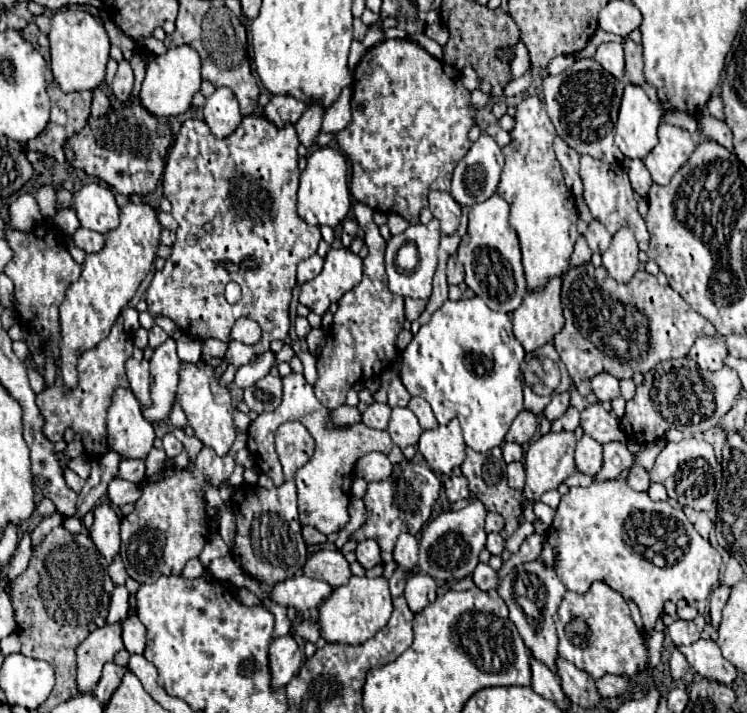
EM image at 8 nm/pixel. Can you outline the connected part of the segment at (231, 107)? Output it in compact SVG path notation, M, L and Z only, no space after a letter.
M218 87L204 105L204 121L216 137L230 135L240 123L242 115L238 109L236 95L228 87Z

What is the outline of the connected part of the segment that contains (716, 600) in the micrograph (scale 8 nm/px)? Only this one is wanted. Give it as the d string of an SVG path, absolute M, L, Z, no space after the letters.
M720 585L712 591L710 595L710 613L712 613L712 627L716 629L718 623L720 623L720 613L728 601L728 595L730 595L730 587L726 585Z

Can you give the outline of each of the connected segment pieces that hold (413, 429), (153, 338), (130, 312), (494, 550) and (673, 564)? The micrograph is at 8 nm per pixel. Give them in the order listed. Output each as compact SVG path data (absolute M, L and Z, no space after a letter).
M394 407L390 425L388 425L388 433L400 449L404 449L408 445L416 447L418 439L422 435L422 427L418 425L416 415L408 407Z
M154 325L154 327L148 331L148 335L150 335L150 347L152 347L152 349L156 349L160 343L164 343L164 341L168 339L168 335L164 333L164 329L158 327L158 325Z
M124 309L122 319L124 319L124 327L126 327L128 333L134 333L134 331L140 329L140 323L138 323L138 311L136 311L136 309Z
M488 533L488 541L486 541L486 549L492 555L500 555L506 549L506 539L500 533Z
M594 481L588 487L572 487L560 501L554 521L548 529L548 541L556 551L556 575L568 591L588 593L594 581L602 581L620 593L626 601L632 599L642 615L644 629L650 633L664 613L666 601L704 601L718 583L722 559L710 541L702 539L686 515L666 501L652 501L648 493L638 493L626 481Z

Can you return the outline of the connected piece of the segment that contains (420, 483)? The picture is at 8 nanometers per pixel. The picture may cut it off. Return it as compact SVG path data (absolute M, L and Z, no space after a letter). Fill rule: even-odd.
M402 461L394 465L394 471L388 479L378 483L368 483L368 491L364 495L368 521L362 525L360 531L356 531L352 541L362 541L372 537L376 539L382 551L392 551L398 535L406 531L418 535L420 529L428 523L438 493L440 493L440 479L430 471L428 465L414 465L410 461ZM386 511L388 511L388 519L386 519Z

